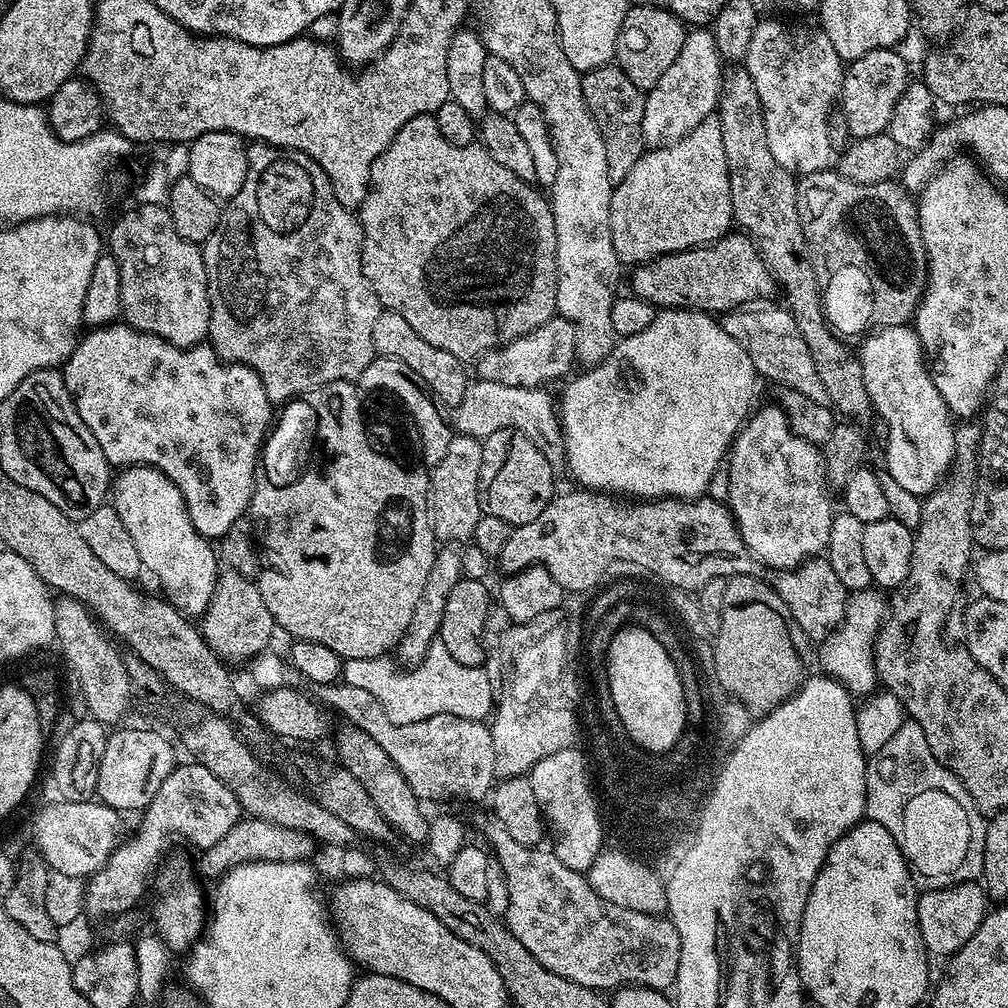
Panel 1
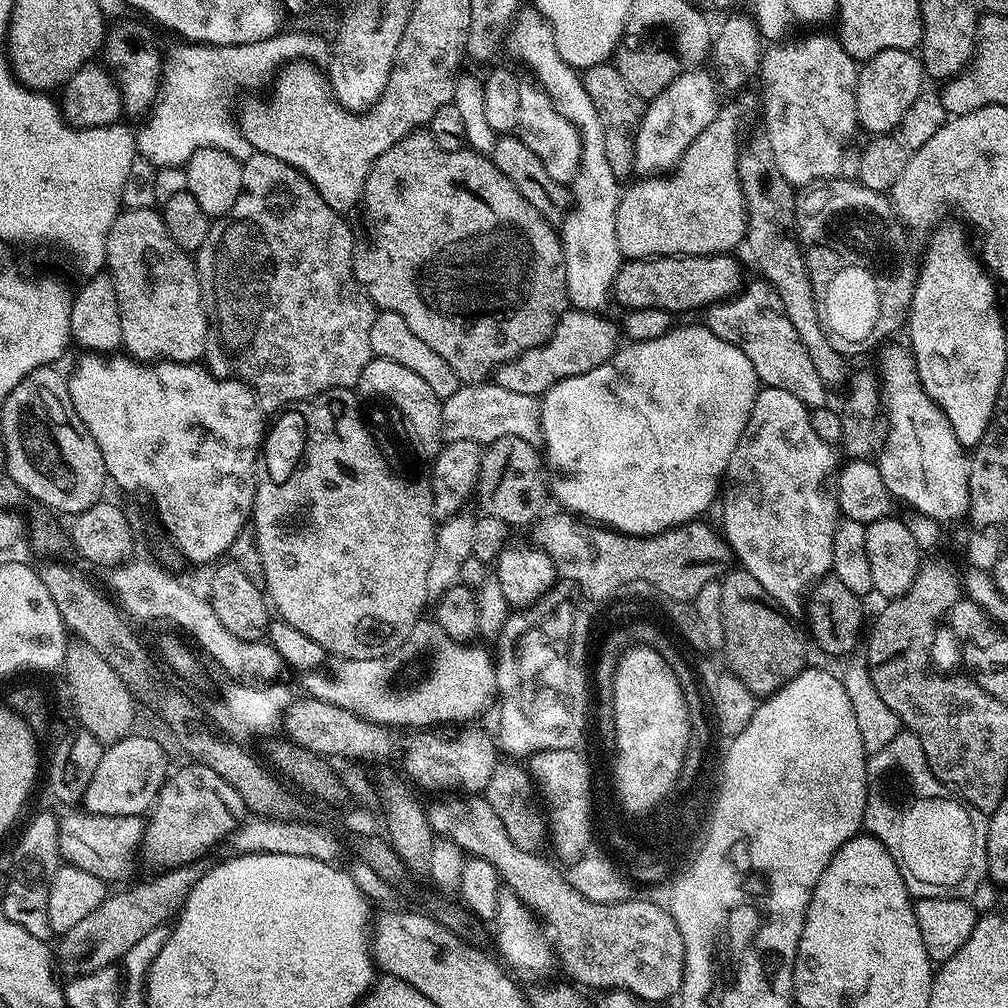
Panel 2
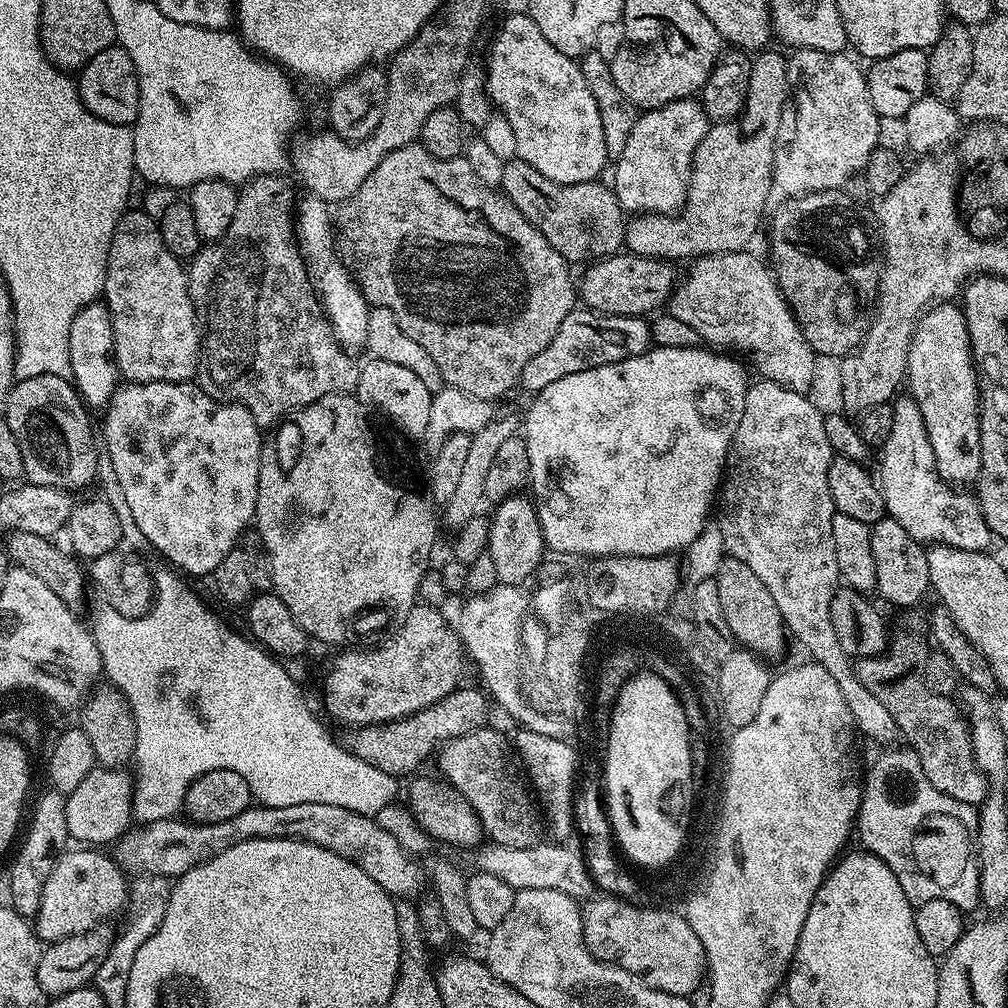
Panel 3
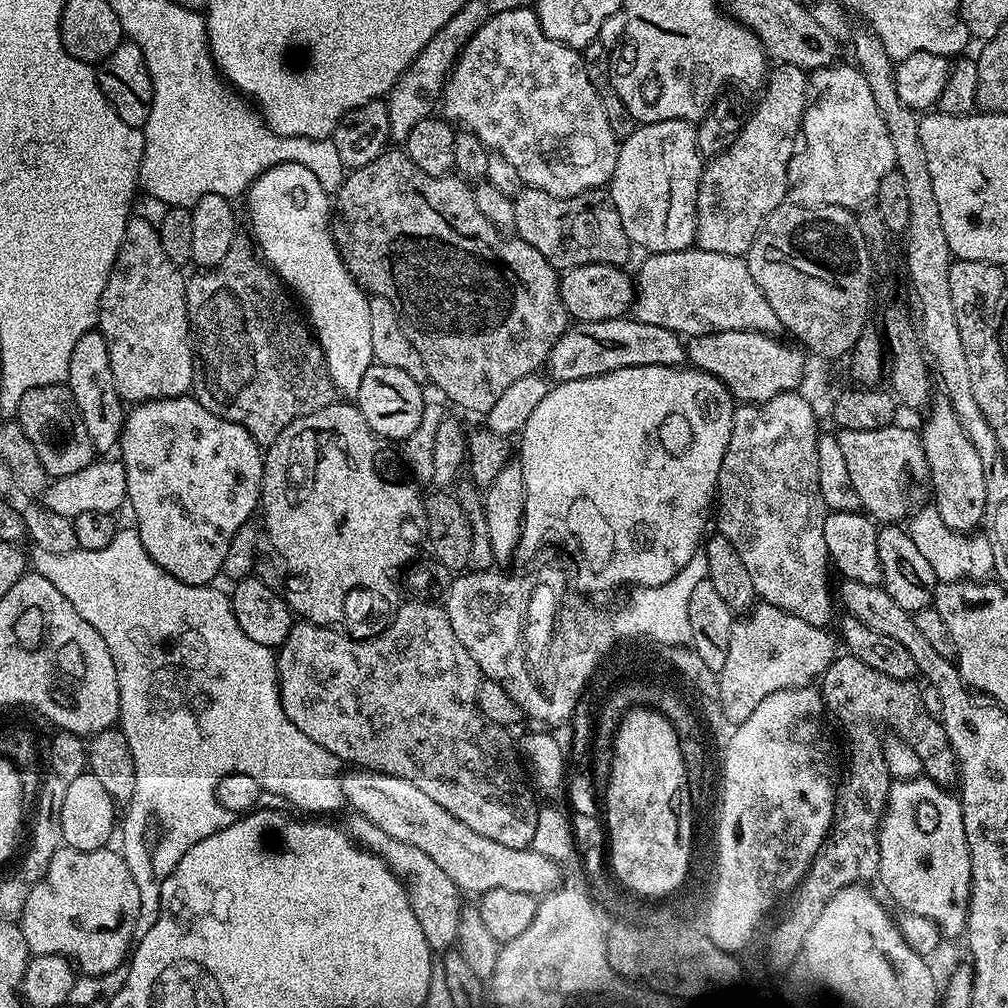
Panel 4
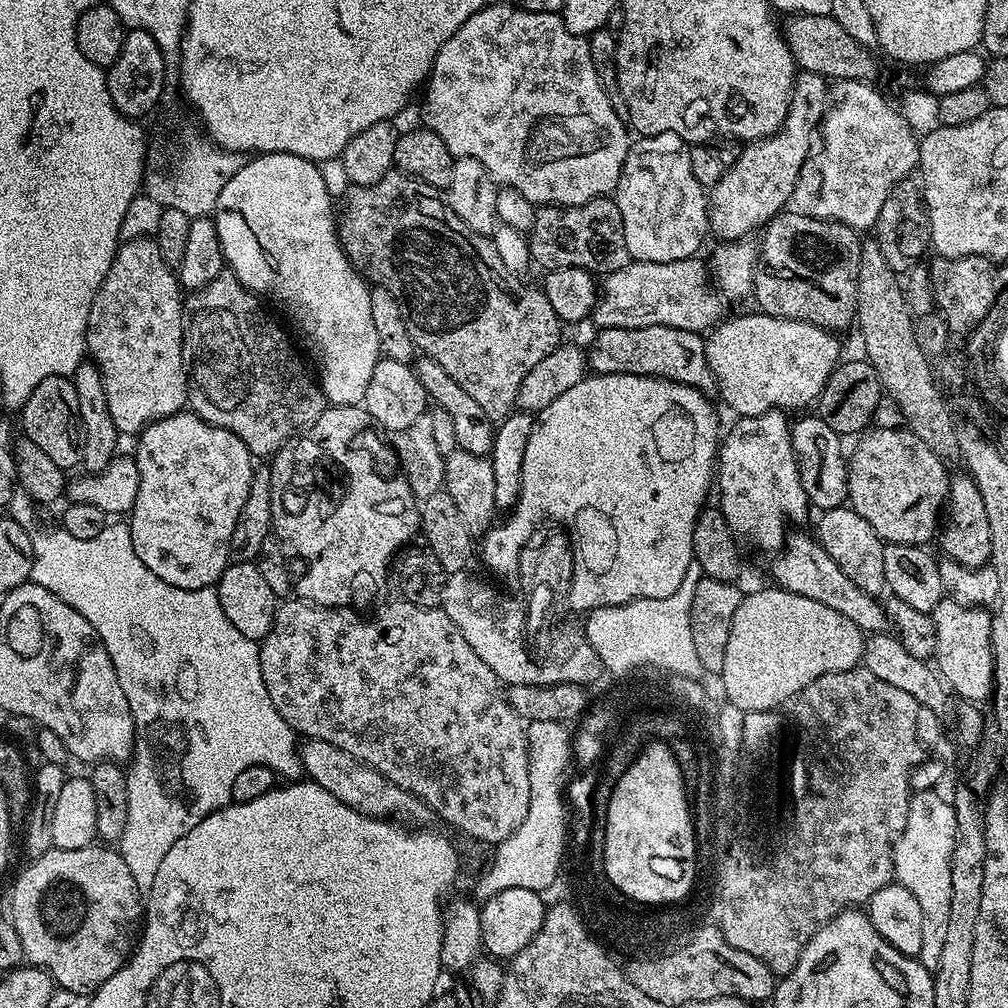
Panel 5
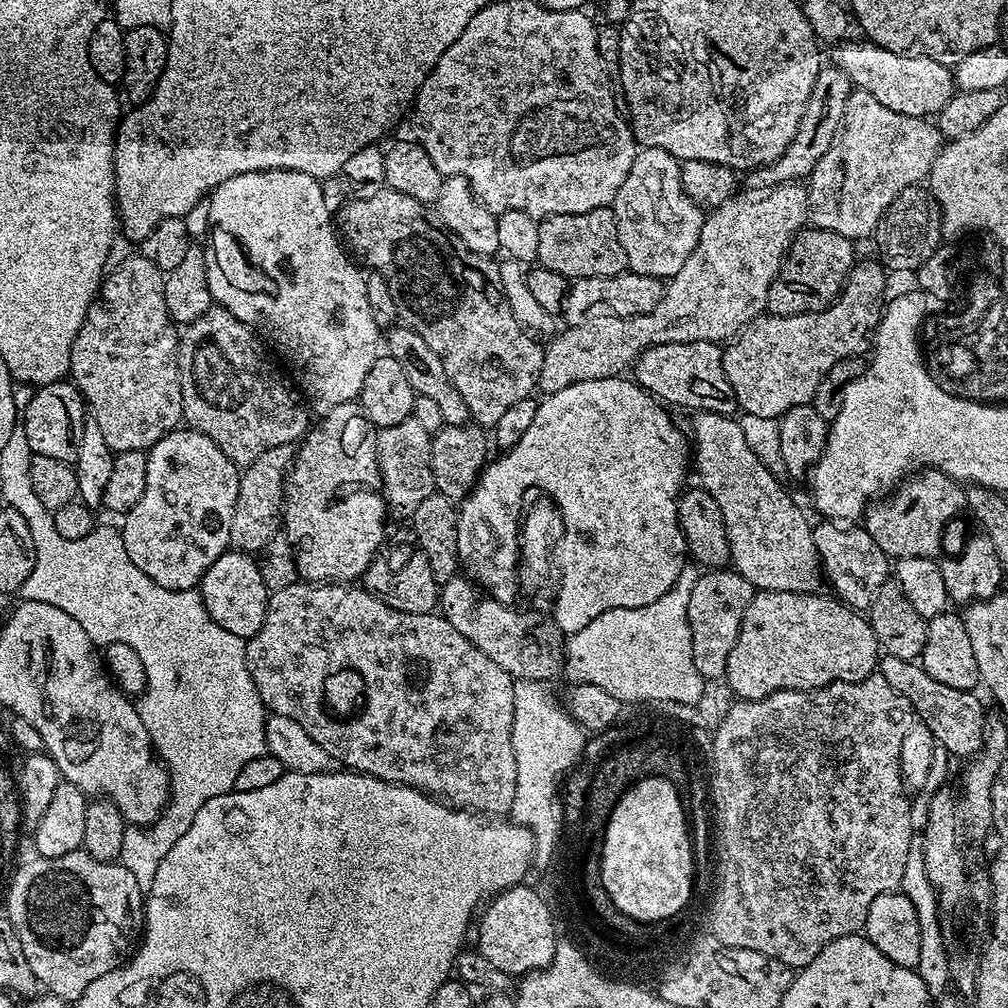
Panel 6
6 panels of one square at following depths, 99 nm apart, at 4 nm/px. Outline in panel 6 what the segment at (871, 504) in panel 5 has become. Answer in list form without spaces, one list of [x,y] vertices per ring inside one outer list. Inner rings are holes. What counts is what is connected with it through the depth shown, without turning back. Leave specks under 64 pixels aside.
[[[931,466],[909,475],[895,491],[888,495],[877,499],[865,511],[862,527],[893,561],[902,558],[939,557],[940,539],[944,536],[944,527],[960,511],[963,513],[968,507],[968,499],[964,497],[961,481],[953,480],[945,472]]]

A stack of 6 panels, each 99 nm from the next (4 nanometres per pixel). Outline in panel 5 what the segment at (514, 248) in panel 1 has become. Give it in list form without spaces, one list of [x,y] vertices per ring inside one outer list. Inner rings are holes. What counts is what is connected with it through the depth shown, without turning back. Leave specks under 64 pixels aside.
[[[393,170],[370,186],[353,187],[351,191],[344,200],[344,213],[339,213],[336,222],[336,235],[348,261],[365,280],[394,294],[404,309],[413,345],[442,366],[482,410],[493,417],[503,417],[517,403],[522,378],[562,340],[561,321],[556,319],[543,291],[520,292],[515,296],[504,285],[506,273],[495,243],[487,235],[466,230],[448,204],[436,197],[437,185]]]

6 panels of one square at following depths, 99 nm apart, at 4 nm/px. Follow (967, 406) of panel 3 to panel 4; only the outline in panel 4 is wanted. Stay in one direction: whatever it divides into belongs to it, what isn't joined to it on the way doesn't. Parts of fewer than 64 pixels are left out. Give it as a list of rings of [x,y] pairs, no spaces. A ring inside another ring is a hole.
[[[947,399],[933,403],[927,409],[928,421],[922,427],[920,446],[924,449],[923,463],[932,475],[932,488],[936,491],[934,507],[950,530],[971,533],[984,523],[986,510],[986,480],[982,458],[974,450],[974,442],[964,433],[958,414]]]

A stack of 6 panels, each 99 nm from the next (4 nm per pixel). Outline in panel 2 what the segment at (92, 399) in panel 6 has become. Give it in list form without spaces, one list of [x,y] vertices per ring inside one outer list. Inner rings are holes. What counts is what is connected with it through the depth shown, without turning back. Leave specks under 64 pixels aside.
[[[155,207],[127,209],[114,218],[106,238],[107,275],[112,277],[118,294],[118,314],[122,318],[123,351],[133,360],[141,362],[167,362],[170,364],[195,364],[204,359],[204,340],[208,336],[208,319],[200,302],[200,283],[195,259],[183,252],[170,238],[163,215]]]

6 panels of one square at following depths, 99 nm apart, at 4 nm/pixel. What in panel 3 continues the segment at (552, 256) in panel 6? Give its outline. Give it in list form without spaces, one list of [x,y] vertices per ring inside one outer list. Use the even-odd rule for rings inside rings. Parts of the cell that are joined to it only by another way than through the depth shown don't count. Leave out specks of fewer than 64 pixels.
[[[517,158],[505,163],[500,188],[564,260],[588,262],[593,258],[615,256],[626,244],[626,213],[615,191],[600,183],[599,179],[581,184],[550,182],[550,178],[538,174],[534,166]]]

